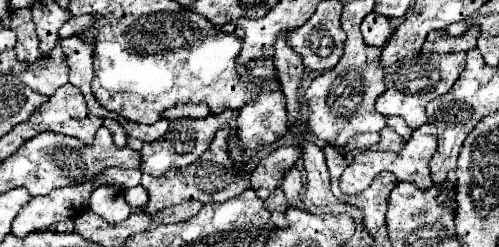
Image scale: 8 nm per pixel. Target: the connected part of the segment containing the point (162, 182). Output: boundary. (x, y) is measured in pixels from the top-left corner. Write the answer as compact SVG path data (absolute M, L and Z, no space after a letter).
M224 125L208 151L204 151L204 155L194 161L188 167L182 169L170 169L168 173L164 173L162 177L150 177L150 175L142 175L142 187L148 191L150 201L144 207L148 213L156 213L168 205L174 203L182 203L182 201L192 201L198 199L202 203L224 203L232 197L238 197L240 193L244 193L246 189L250 189L250 173L242 173L234 167L234 159L230 157L230 147L228 147L228 135L230 129L228 125Z

